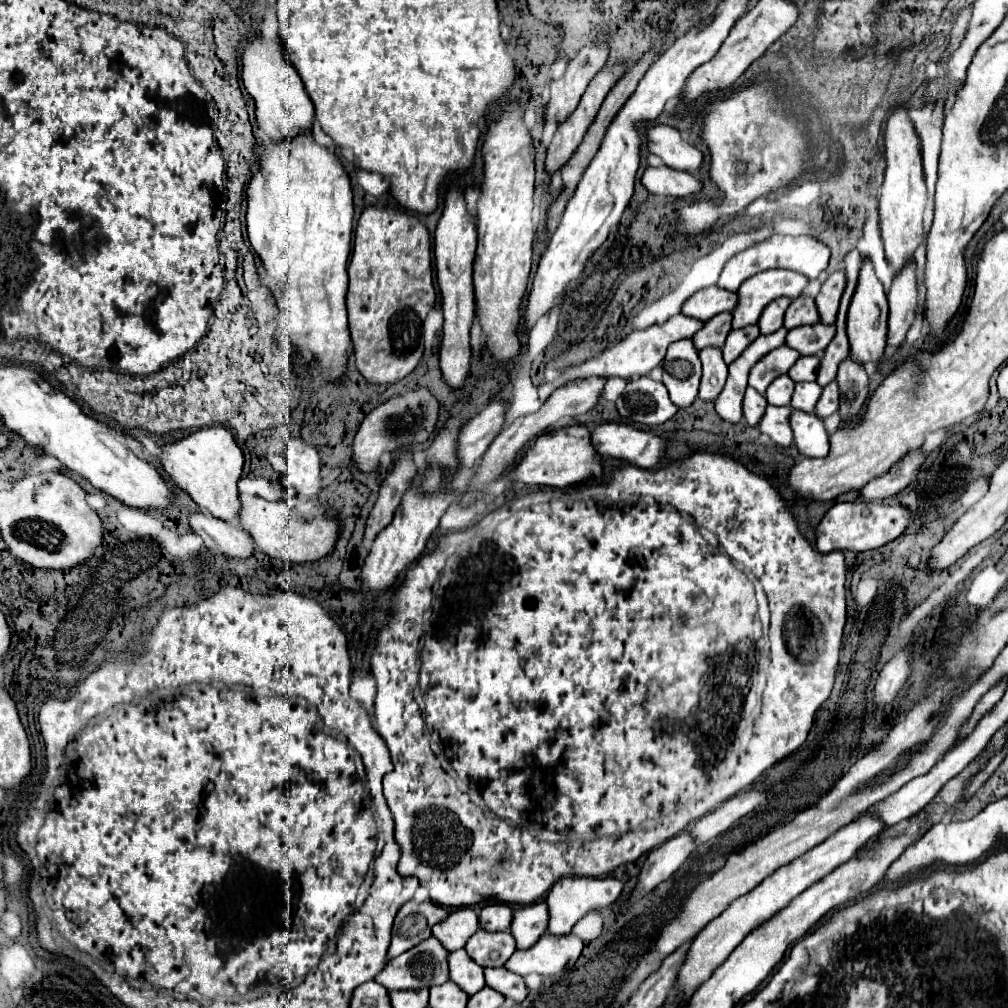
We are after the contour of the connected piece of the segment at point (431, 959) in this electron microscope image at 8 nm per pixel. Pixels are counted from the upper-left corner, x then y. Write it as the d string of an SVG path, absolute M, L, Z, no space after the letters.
M430 936L416 948L392 958L374 978L386 990L416 990L444 984L448 980L448 950Z

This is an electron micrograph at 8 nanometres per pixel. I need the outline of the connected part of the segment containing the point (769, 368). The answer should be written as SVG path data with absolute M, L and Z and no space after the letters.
M780 346L772 352L768 352L768 356L764 356L760 360L760 364L756 364L756 368L752 368L752 376L748 380L748 384L758 390L760 394L766 392L766 388L770 386L770 382L782 374L788 374L788 370L792 368L792 364L796 364L796 360L800 358L800 354L788 346Z

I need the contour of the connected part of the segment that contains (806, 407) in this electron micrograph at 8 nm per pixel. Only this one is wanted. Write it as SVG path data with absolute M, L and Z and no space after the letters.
M800 382L796 384L790 404L792 408L802 410L802 412L814 412L820 394L822 394L822 386L818 382Z

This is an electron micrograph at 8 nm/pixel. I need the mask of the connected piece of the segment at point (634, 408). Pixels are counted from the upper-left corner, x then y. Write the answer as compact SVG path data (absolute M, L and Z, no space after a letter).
M648 376L630 380L616 400L616 408L622 418L646 426L664 424L678 412L678 406L670 400L666 386Z

